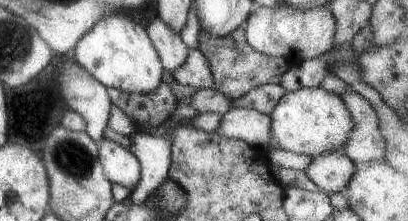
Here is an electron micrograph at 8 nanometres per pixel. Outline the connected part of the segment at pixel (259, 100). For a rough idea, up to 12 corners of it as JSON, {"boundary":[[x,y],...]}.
{"boundary":[[266,83],[250,89],[232,106],[269,115],[287,91]]}

